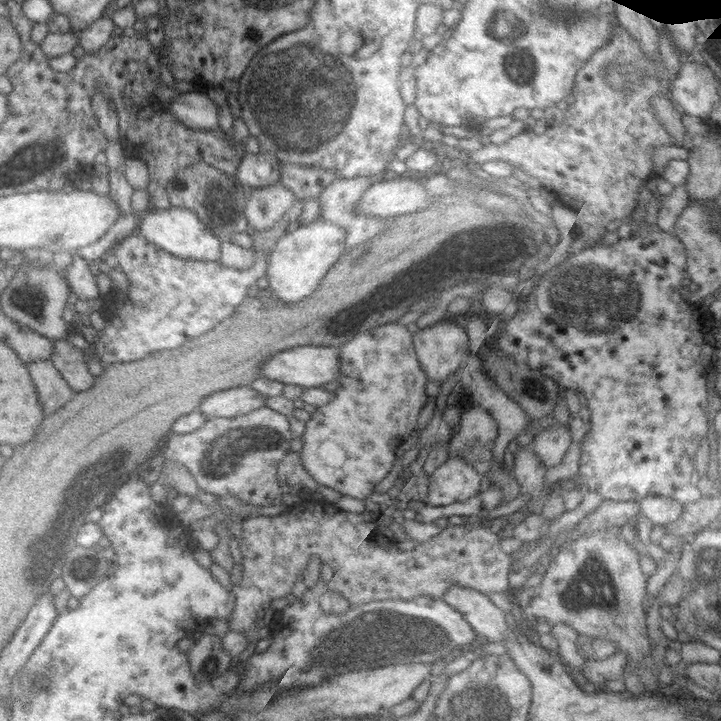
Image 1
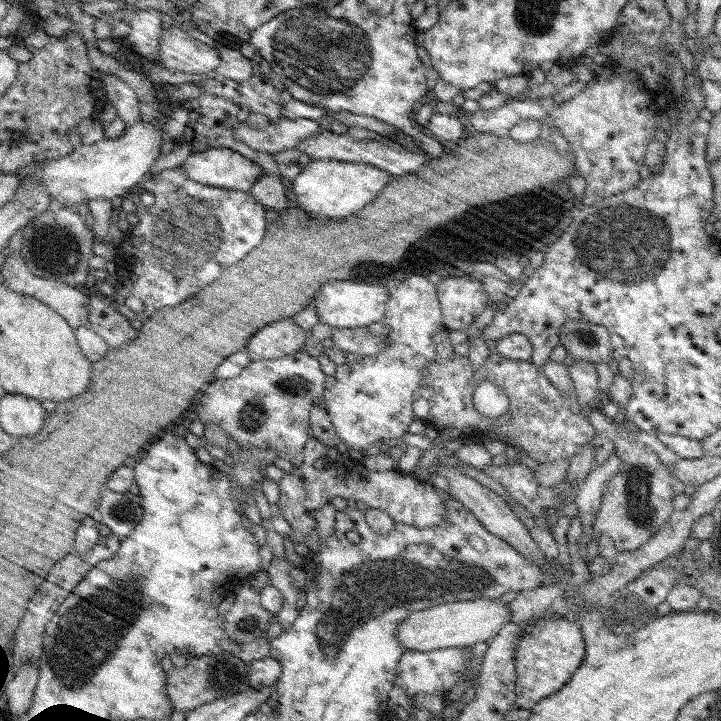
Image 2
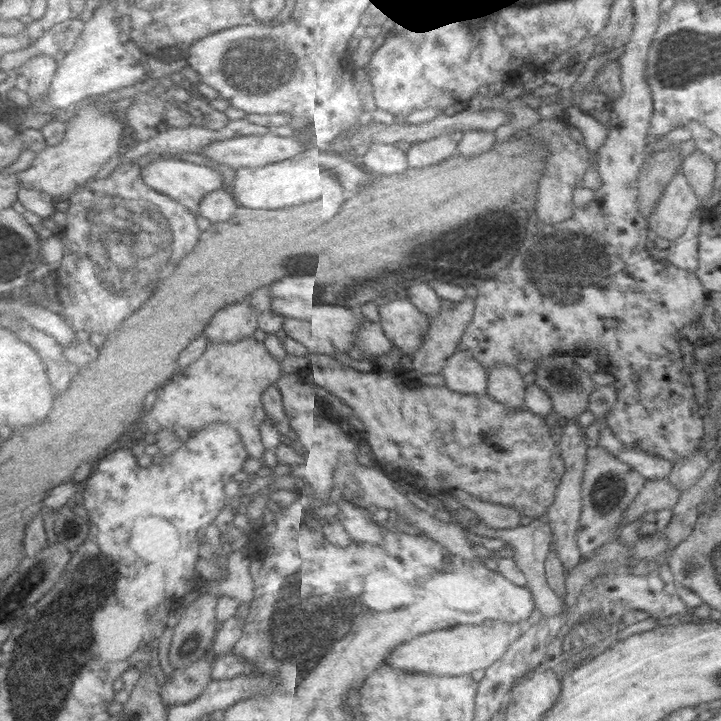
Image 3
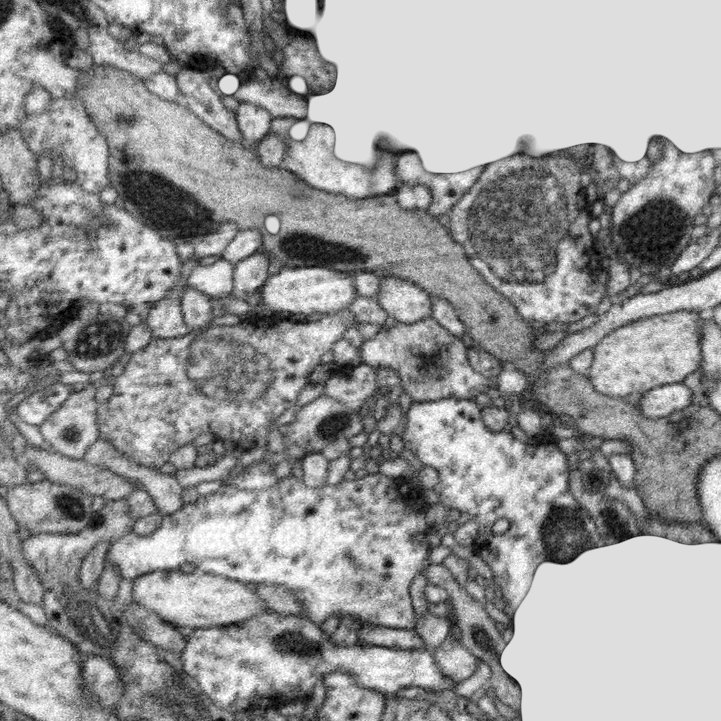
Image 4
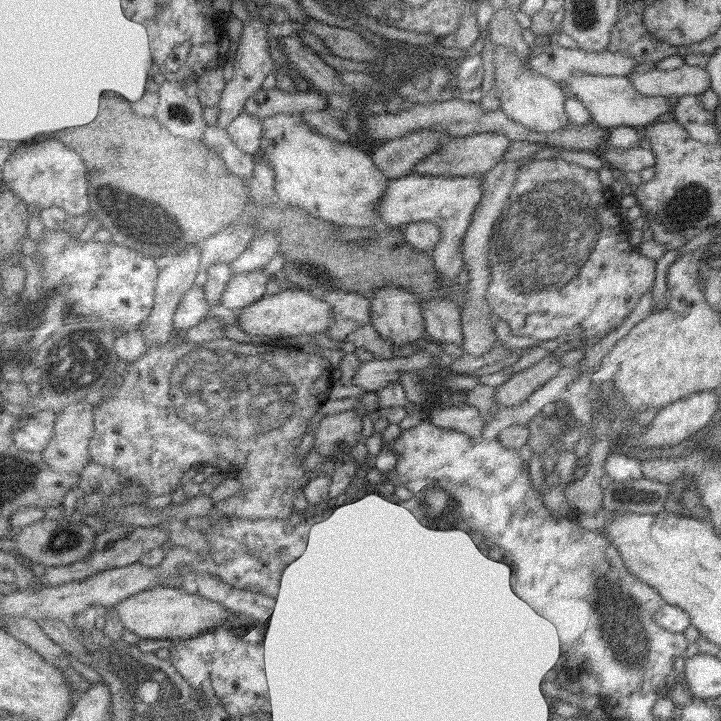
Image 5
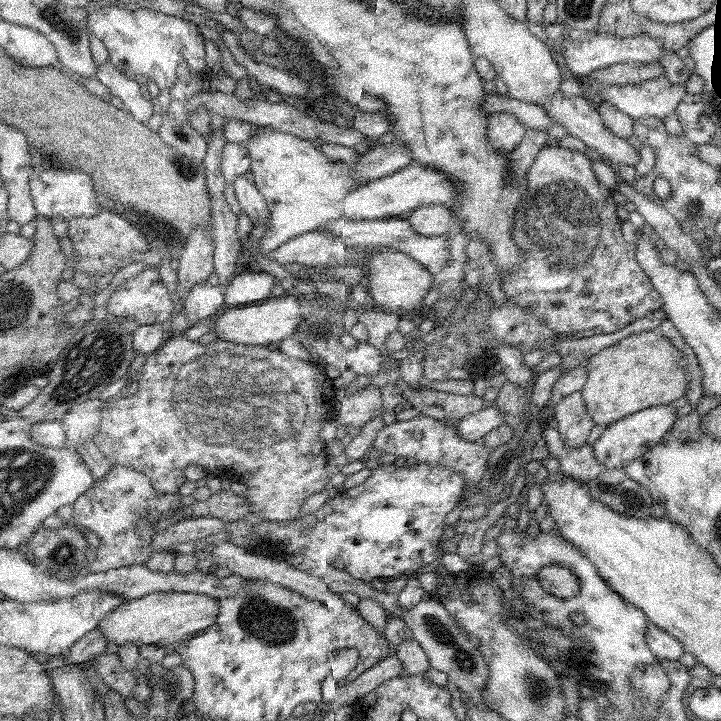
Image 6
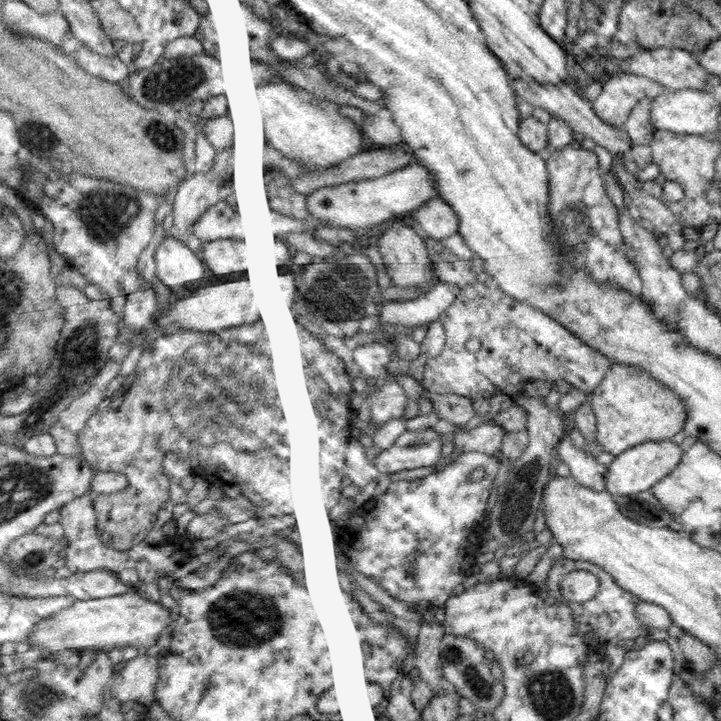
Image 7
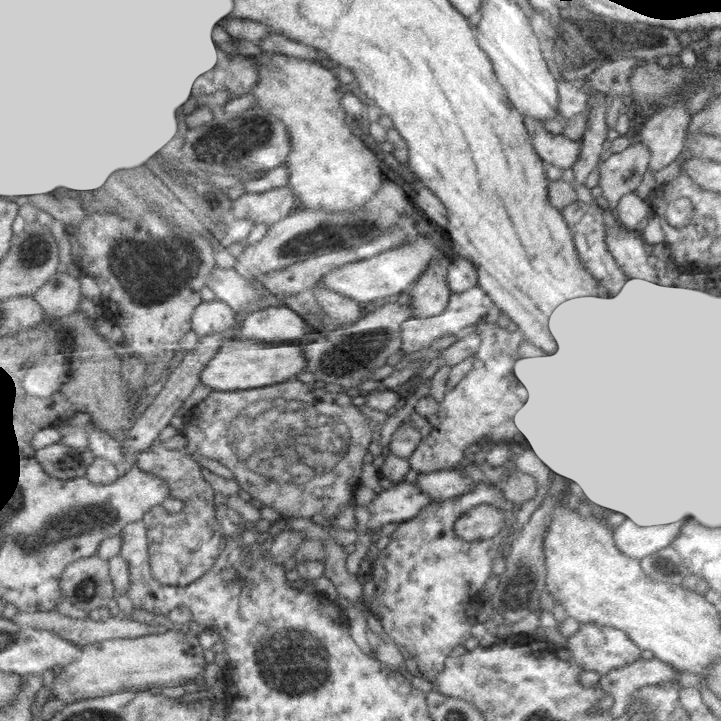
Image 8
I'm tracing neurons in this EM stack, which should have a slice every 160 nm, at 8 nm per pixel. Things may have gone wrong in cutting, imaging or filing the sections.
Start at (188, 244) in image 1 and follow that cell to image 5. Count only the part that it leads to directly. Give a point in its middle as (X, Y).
(448, 203)

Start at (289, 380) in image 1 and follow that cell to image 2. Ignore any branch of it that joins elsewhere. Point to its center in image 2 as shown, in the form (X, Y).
(344, 304)

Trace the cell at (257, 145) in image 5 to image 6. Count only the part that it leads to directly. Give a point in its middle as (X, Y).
(237, 159)

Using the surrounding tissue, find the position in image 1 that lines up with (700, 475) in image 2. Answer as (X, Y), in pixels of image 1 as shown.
(659, 537)

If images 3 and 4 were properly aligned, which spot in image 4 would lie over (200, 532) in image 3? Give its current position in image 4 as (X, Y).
(466, 508)

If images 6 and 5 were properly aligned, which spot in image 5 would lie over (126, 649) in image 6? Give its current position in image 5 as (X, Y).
(105, 644)

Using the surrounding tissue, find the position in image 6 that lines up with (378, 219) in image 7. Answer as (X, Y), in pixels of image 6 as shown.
(359, 227)

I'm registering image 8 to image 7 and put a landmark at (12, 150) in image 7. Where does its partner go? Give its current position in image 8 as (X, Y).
(62, 201)

